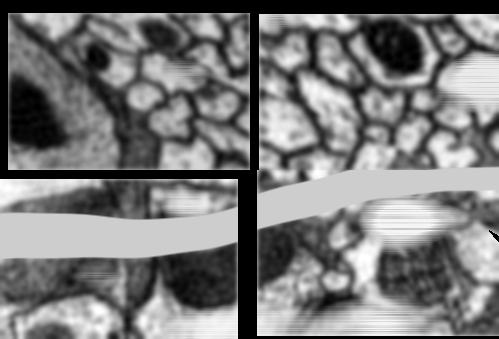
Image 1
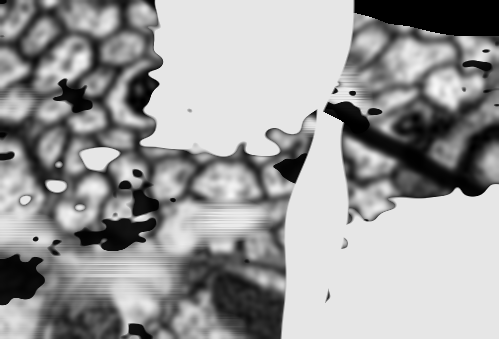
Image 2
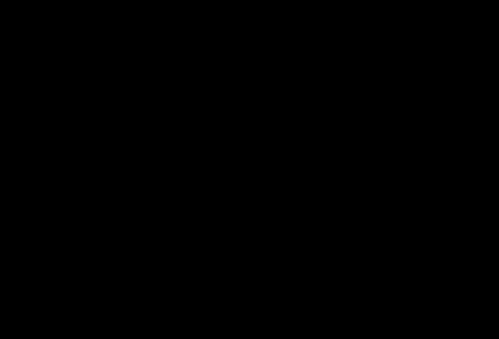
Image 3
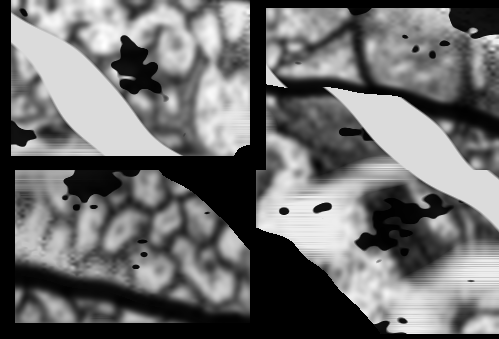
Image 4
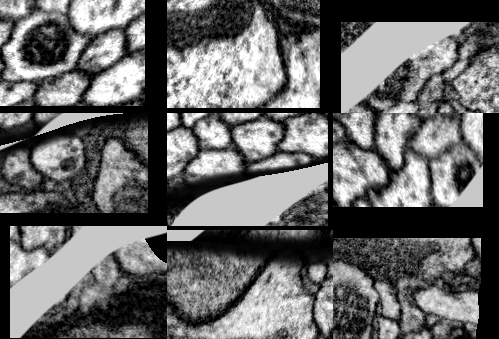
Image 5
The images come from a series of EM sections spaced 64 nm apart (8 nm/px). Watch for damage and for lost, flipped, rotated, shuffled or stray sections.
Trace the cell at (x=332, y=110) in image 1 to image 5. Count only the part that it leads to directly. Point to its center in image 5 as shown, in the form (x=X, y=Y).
(x=121, y=84)

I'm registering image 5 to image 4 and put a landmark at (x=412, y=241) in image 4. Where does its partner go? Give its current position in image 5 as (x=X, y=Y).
(x=200, y=25)

